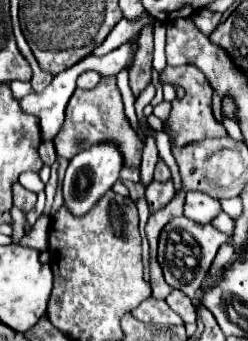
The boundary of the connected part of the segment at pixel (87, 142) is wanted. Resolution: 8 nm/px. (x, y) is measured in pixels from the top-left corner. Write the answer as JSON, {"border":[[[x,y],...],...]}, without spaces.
{"border":[[[102,77],[102,83],[90,91],[84,91],[84,89],[74,91],[74,95],[66,107],[66,123],[60,131],[60,135],[56,135],[54,145],[56,145],[56,153],[70,161],[74,155],[88,146],[108,143],[108,141],[118,145],[126,167],[130,167],[130,169],[140,167],[140,155],[144,151],[144,141],[134,133],[134,129],[130,127],[130,123],[124,115],[122,97],[116,87],[116,77]]]}

